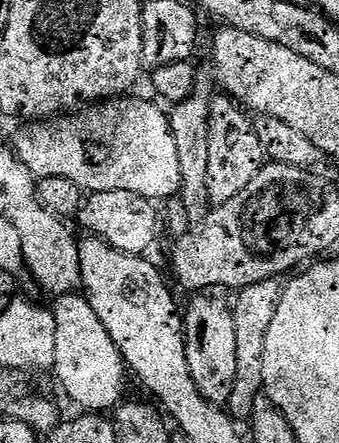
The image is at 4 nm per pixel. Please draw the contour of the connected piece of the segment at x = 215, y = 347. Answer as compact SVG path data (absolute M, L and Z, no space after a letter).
M196 298L188 309L183 309L184 349L190 378L200 391L200 397L217 406L227 405L236 377L236 339L232 309L220 300Z

